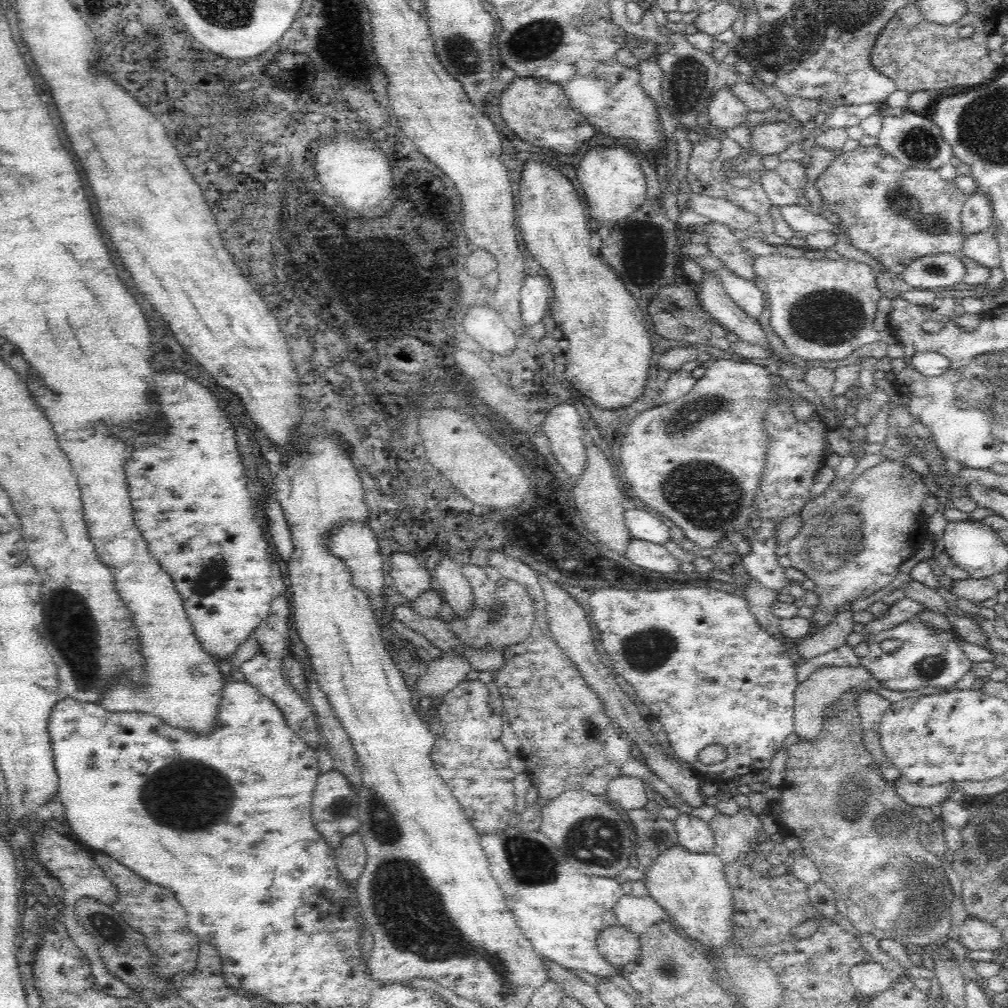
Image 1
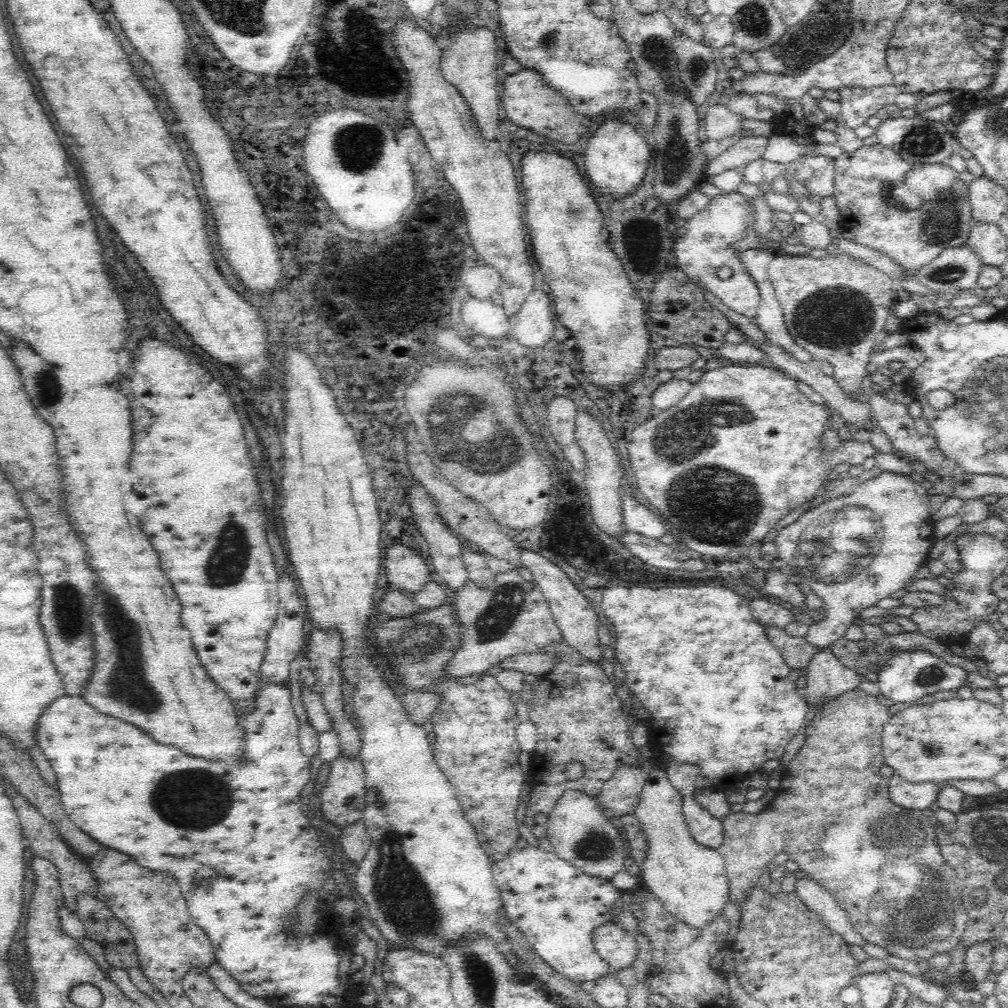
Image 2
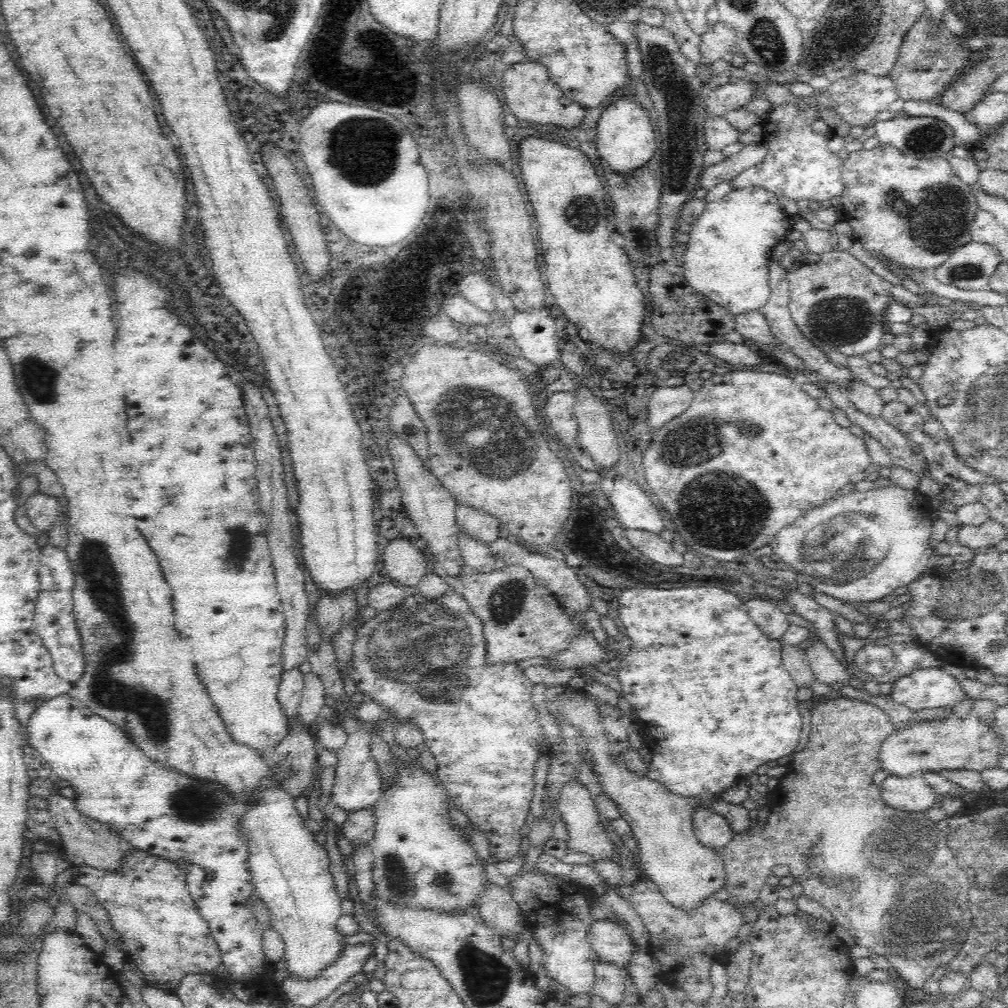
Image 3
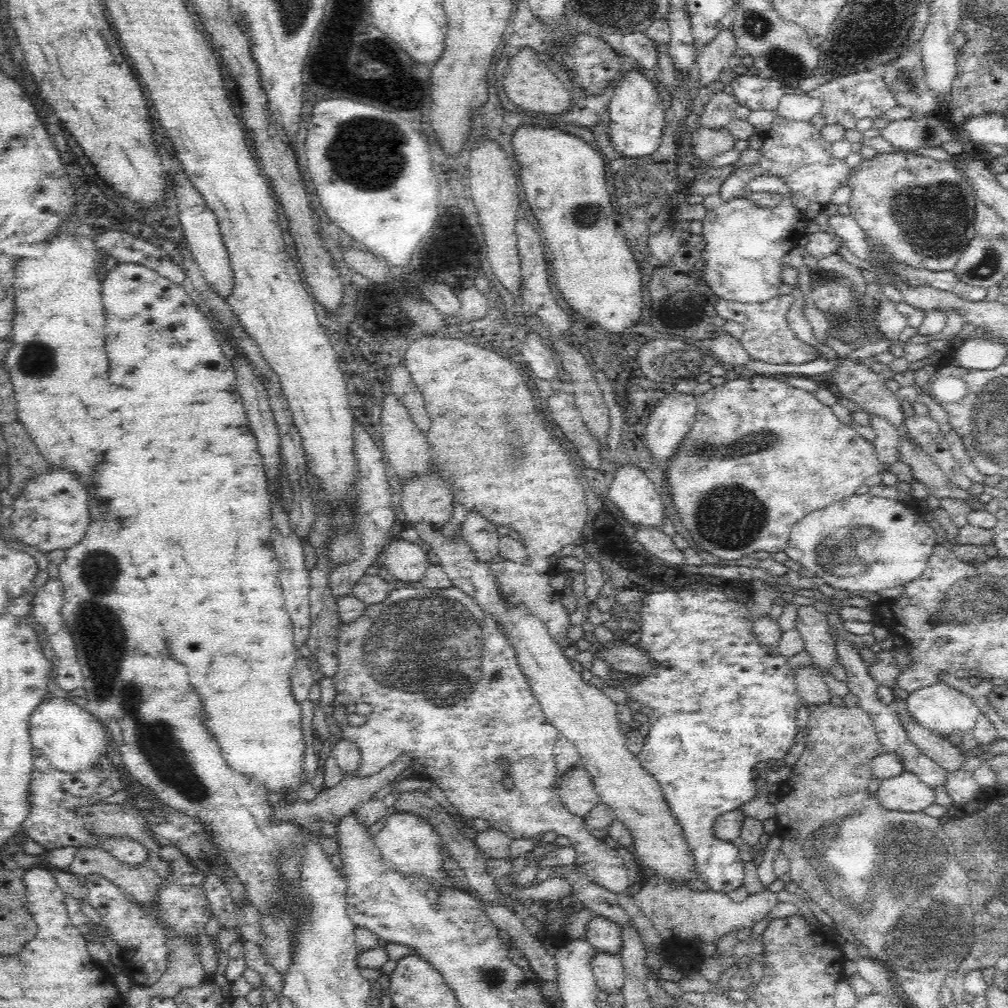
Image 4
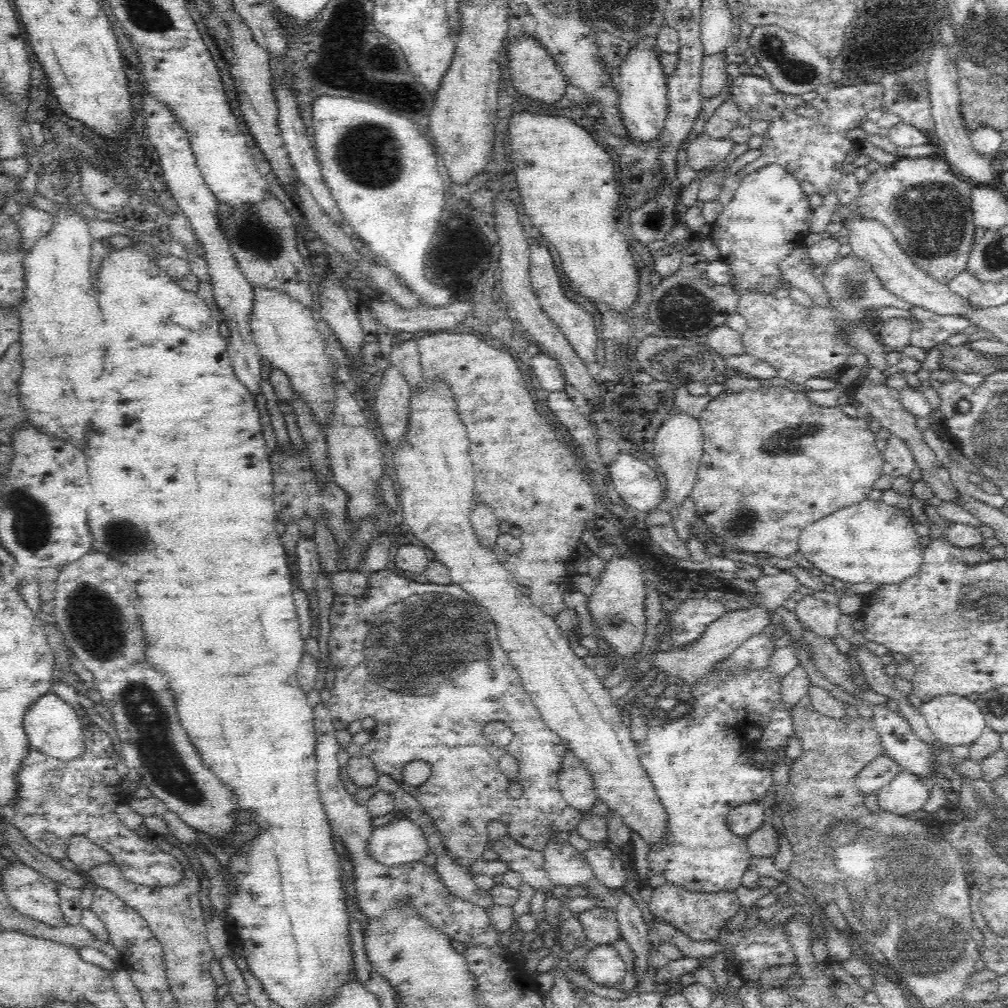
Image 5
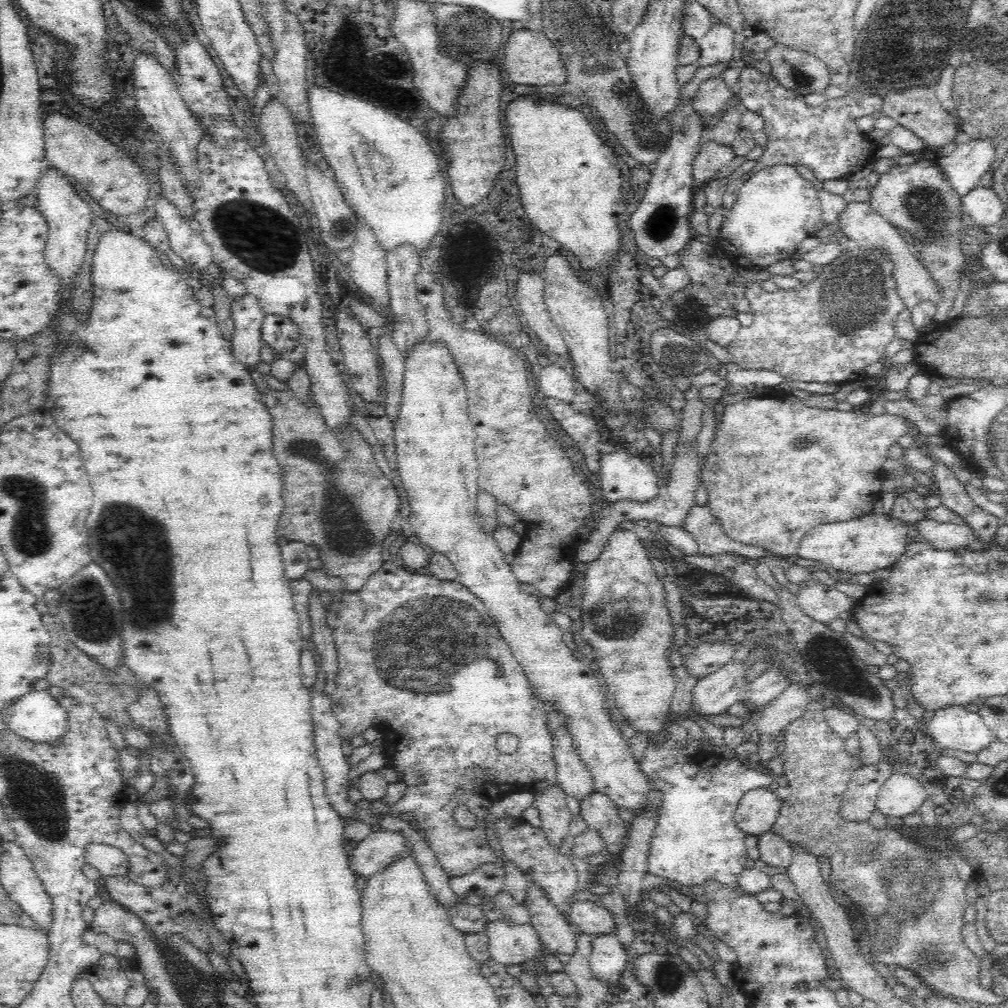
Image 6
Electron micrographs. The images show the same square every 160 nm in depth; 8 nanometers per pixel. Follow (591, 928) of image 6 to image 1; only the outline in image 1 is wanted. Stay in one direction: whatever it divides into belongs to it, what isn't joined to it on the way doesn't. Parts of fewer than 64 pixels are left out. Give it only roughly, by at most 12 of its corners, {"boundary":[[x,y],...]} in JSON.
{"boundary":[[619,925],[597,938],[600,956],[618,969],[635,961],[639,938]]}

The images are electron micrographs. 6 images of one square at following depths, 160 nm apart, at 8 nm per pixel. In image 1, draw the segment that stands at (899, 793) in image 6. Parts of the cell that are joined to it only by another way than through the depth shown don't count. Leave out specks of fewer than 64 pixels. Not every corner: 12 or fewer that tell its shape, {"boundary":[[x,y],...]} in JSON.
{"boundary":[[903,775],[893,781],[896,795],[910,806],[940,804],[952,783],[917,785]]}

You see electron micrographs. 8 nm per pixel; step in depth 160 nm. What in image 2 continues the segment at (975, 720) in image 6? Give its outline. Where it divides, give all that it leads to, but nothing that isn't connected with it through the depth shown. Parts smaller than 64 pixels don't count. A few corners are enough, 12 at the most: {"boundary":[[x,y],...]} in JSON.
{"boundary":[[898,650],[877,673],[896,704],[958,691],[967,671],[924,650]]}

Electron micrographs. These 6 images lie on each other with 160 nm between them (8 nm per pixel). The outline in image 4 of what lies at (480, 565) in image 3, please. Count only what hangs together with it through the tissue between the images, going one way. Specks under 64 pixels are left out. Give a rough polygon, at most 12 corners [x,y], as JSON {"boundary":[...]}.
{"boundary":[[469,512],[463,539],[482,562],[499,554],[497,527]]}

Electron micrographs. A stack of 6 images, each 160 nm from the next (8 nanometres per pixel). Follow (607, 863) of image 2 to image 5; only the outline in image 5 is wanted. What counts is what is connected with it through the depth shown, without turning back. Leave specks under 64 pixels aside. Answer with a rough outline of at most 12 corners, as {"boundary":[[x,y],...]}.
{"boundary":[[568,749],[562,756],[559,789],[584,813],[597,794],[589,771]]}

